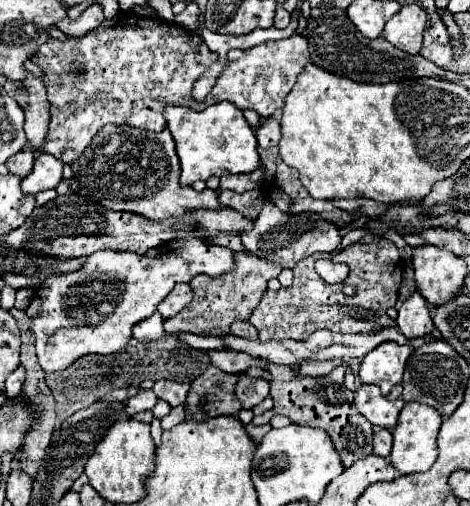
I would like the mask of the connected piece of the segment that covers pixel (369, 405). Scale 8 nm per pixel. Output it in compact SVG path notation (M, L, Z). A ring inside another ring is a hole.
M360 385L354 391L354 405L372 425L392 431L396 427L400 409L404 407L402 385L398 385L392 395L382 395L380 387L376 385Z

